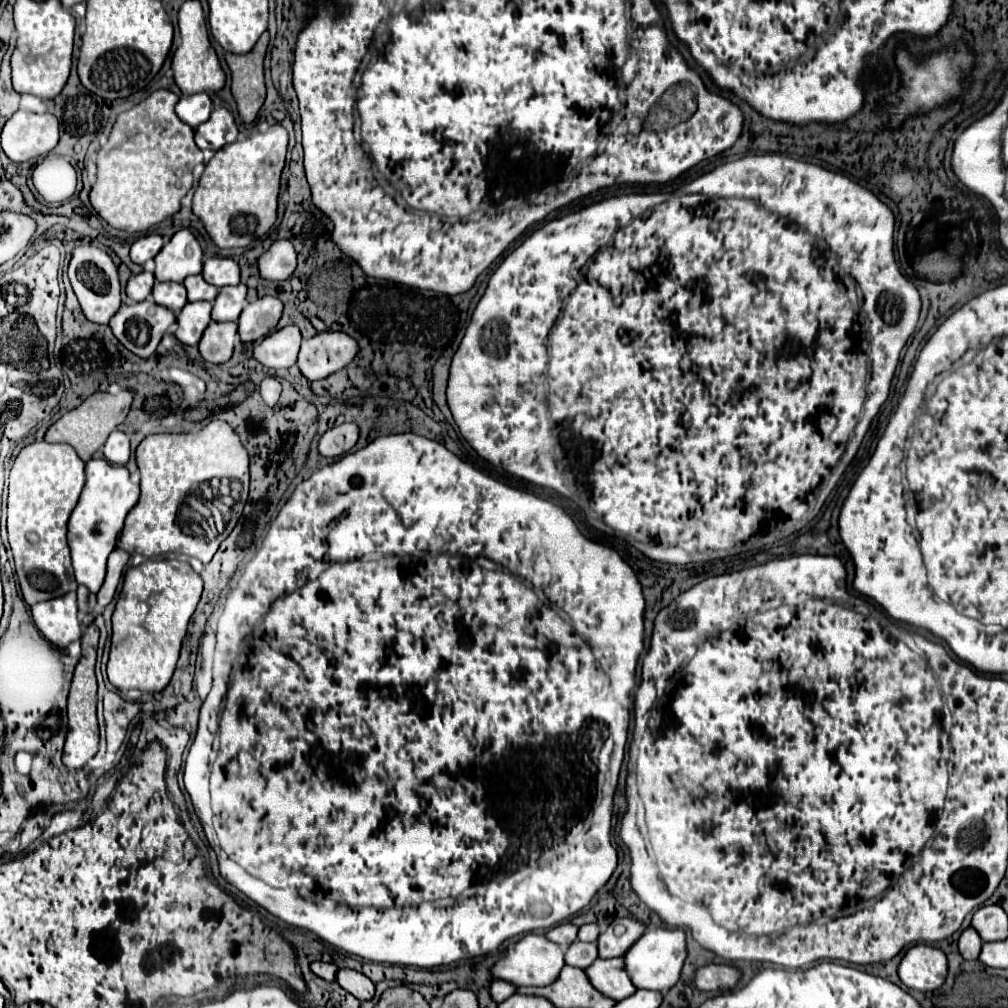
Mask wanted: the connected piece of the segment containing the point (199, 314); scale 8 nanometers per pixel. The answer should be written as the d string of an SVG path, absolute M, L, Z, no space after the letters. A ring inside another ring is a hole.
M207 301L187 303L183 311L177 315L175 337L183 345L197 345L209 323L211 323L211 303Z

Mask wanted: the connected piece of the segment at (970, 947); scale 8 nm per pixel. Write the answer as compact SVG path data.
M967 927L959 937L959 953L963 955L963 959L977 959L981 953L981 947L983 947L983 941L979 933L973 927Z

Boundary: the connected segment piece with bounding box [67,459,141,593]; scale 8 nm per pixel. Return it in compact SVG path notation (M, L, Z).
M105 459L87 461L87 483L81 491L77 507L71 513L67 539L71 547L75 579L79 585L85 585L93 593L97 593L103 585L107 557L117 547L117 537L123 529L123 521L139 501L139 493L139 485L131 483L127 467L111 465Z

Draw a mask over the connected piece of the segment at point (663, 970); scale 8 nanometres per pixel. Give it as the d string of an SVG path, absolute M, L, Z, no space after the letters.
M655 927L649 929L627 953L625 967L631 975L631 981L637 989L653 989L653 991L669 991L681 977L681 969L687 957L687 941L683 929L667 929Z

